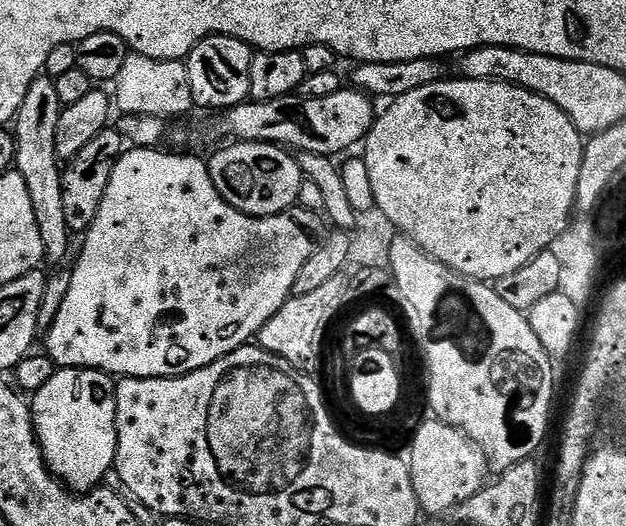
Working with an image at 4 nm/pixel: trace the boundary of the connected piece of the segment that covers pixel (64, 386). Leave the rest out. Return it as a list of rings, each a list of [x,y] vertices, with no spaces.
[[[62,367],[31,399],[33,428],[49,472],[70,492],[84,493],[104,484],[105,474],[113,470],[117,448],[114,376],[86,367]]]

